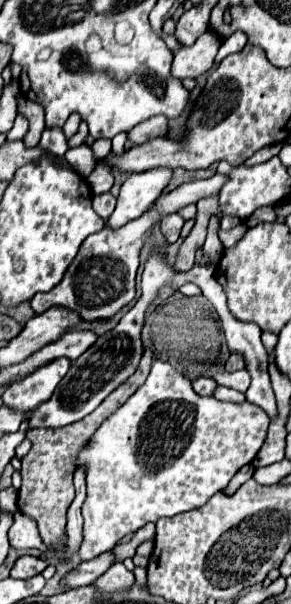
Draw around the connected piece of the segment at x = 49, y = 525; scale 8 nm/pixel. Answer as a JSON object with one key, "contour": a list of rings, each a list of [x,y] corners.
{"contour":[[[144,349],[144,357],[136,373],[128,379],[128,383],[112,391],[112,395],[108,395],[108,399],[104,399],[84,419],[60,429],[40,427],[26,433],[26,437],[32,441],[32,449],[28,451],[26,457],[22,457],[22,487],[18,491],[18,509],[38,523],[40,537],[48,547],[64,547],[66,543],[66,511],[74,499],[72,477],[76,471],[76,455],[82,451],[86,441],[94,435],[96,427],[100,427],[100,423],[108,419],[108,415],[112,415],[118,407],[122,407],[124,399],[128,399],[128,395],[132,395],[132,391],[136,391],[136,387],[144,383],[144,379],[148,377],[148,367],[152,367],[152,359],[154,359],[152,351]]]}

